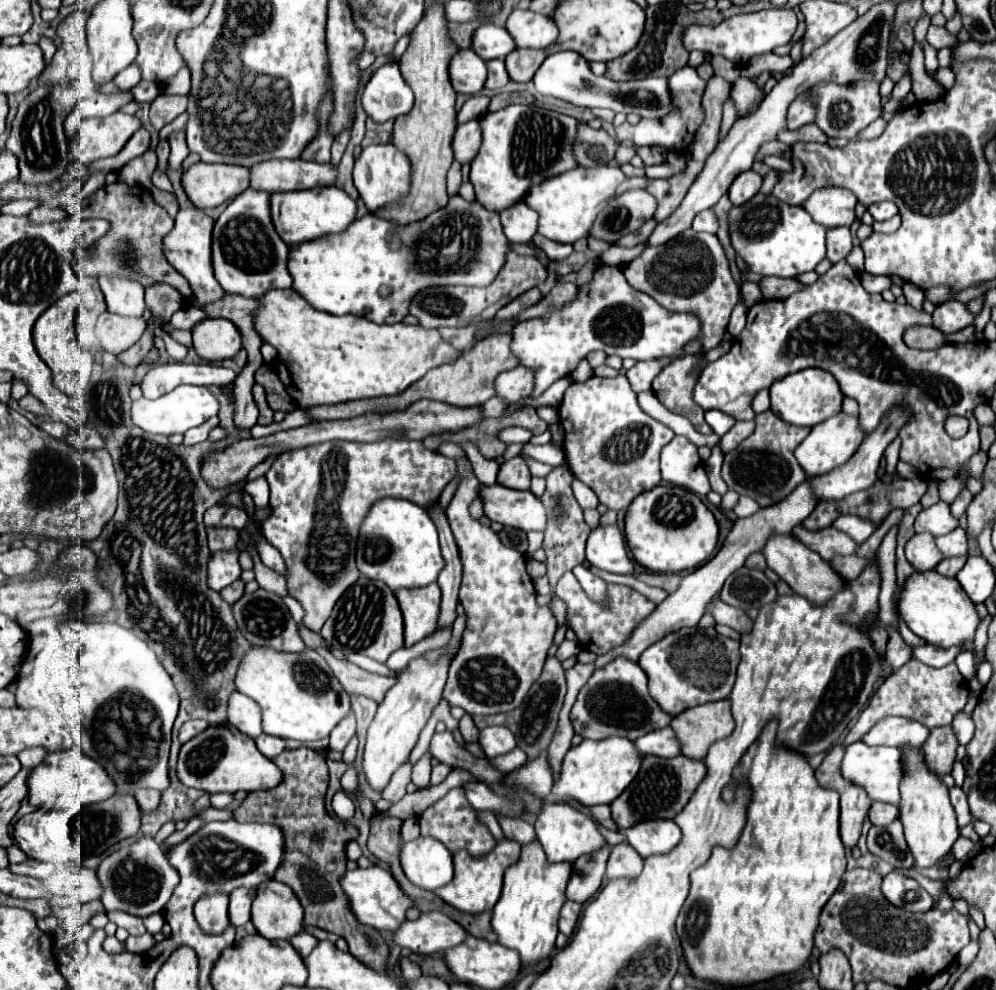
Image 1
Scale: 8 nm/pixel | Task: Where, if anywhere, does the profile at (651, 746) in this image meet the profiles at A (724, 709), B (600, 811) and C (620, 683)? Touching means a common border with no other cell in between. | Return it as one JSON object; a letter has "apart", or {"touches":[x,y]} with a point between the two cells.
{"A":{"touches":[677,737]},"B":"apart","C":{"touches":[650,731]}}

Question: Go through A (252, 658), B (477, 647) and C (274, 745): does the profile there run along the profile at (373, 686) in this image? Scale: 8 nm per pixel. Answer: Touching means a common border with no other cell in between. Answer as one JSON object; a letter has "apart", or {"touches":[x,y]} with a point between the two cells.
{"A":{"touches":[333,672]},"B":"apart","C":"apart"}

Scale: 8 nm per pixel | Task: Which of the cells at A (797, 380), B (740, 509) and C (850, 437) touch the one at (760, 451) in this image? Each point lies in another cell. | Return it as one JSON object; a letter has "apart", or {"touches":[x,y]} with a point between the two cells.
{"A":{"touches":[788,422]},"B":{"touches":[751,498]},"C":{"touches":[796,457]}}

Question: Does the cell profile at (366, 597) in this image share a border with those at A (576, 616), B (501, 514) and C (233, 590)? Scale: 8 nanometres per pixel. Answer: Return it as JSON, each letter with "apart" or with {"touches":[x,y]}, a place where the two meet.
{"A":"apart","B":"apart","C":"apart"}

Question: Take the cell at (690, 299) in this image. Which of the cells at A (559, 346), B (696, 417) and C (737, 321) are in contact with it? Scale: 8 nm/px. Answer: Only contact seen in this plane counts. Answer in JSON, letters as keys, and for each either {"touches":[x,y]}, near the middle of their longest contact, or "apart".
{"A":{"touches":[664,307]},"B":{"touches":[693,354]},"C":{"touches":[731,314]}}

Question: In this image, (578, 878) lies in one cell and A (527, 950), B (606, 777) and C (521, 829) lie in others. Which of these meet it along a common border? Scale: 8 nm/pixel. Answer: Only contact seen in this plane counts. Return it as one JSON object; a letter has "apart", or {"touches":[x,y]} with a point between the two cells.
{"A":{"touches":[568,881]},"B":"apart","C":"apart"}

